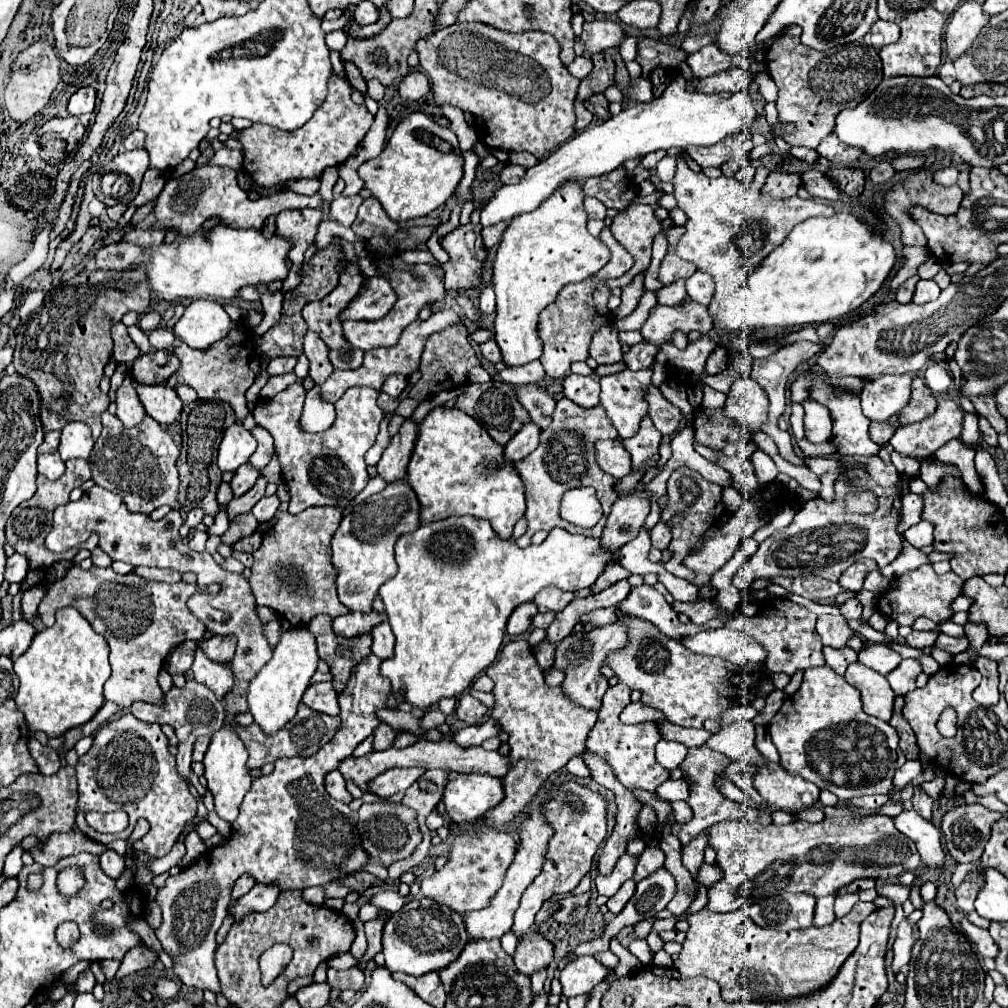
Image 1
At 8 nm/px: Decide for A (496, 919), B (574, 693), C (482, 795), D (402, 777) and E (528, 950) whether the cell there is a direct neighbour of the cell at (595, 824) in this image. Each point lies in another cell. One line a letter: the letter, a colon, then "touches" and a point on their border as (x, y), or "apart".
A: touches (542, 865)
B: apart
C: apart
D: apart
E: touches (524, 934)

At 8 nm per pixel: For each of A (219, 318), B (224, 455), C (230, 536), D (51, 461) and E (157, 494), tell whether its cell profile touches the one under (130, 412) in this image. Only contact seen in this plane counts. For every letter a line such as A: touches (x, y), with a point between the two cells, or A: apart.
A: apart
B: apart
C: apart
D: apart
E: touches (132, 426)

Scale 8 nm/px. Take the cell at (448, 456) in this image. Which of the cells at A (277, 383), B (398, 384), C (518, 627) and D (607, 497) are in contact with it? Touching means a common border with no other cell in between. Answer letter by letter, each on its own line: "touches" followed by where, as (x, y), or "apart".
A: apart
B: apart
C: apart
D: touches (523, 488)

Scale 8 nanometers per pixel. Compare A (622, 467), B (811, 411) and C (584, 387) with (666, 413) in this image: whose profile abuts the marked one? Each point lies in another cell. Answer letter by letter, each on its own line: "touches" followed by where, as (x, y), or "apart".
A: apart
B: apart
C: apart

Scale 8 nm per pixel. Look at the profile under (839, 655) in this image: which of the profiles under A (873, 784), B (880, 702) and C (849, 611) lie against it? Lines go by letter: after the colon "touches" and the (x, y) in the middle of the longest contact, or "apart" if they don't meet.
A: touches (833, 671)
B: touches (848, 666)
C: apart

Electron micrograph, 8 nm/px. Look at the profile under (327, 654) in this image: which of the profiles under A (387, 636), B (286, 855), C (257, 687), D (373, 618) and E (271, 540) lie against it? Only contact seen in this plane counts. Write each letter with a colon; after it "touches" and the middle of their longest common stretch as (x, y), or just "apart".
A: touches (371, 642)
B: touches (352, 672)
C: touches (315, 640)
D: touches (343, 635)
E: touches (320, 614)

